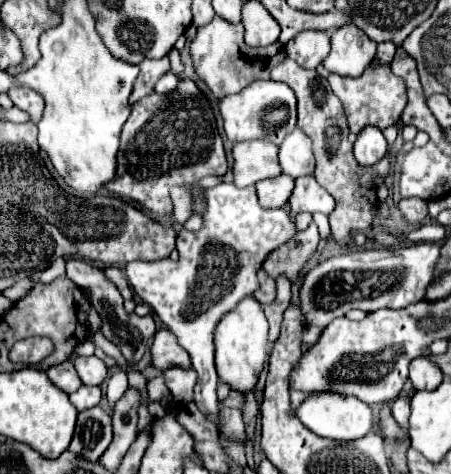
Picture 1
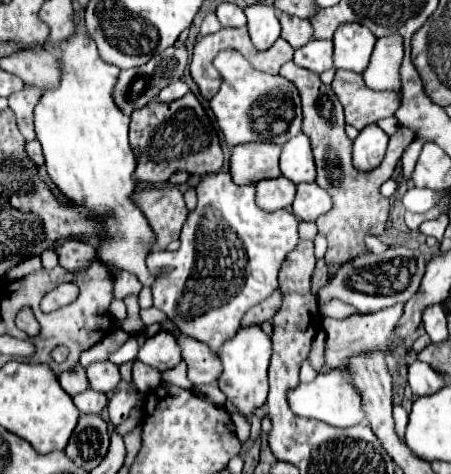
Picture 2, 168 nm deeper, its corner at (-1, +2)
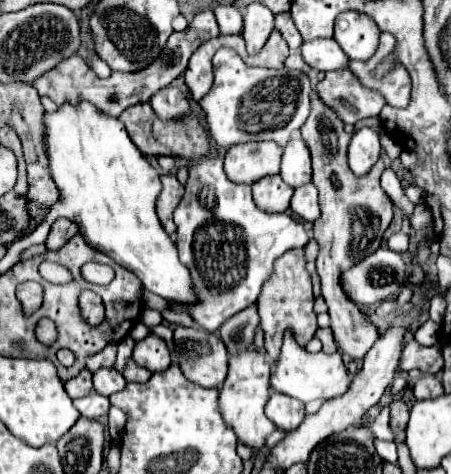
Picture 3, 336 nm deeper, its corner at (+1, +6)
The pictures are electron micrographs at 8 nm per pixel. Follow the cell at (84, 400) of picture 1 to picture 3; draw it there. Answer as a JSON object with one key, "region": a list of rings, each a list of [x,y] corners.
{"region":[[[93,390],[91,394],[83,396],[83,398],[73,400],[73,404],[75,404],[75,408],[79,410],[81,416],[85,416],[85,418],[93,418],[93,420],[97,420],[99,416],[107,414],[107,410],[109,410],[109,398],[97,394],[95,390]]]}

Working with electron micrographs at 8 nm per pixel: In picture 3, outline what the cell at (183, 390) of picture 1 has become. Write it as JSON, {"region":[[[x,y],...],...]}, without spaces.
{"region":[[[175,328],[175,348],[183,374],[203,386],[221,386],[227,376],[227,348],[217,334],[201,328]]]}

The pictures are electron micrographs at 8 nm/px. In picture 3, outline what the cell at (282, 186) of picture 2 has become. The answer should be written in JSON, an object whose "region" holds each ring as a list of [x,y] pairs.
{"region":[[[265,176],[253,184],[253,200],[265,212],[289,210],[293,188],[283,182],[281,176]]]}

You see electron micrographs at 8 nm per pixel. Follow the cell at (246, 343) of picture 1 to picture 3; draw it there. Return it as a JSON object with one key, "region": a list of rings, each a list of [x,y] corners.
{"region":[[[251,344],[239,354],[229,356],[229,374],[219,394],[219,410],[223,414],[223,420],[233,428],[233,432],[243,444],[255,450],[261,450],[265,438],[275,430],[275,424],[263,412],[269,400],[269,376],[271,376],[271,366],[265,354]]]}

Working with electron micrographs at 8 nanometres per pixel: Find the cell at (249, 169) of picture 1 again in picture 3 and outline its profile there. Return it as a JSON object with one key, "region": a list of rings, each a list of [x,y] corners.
{"region":[[[245,142],[231,146],[225,154],[225,174],[237,184],[253,184],[265,176],[279,174],[283,148],[275,142]]]}

